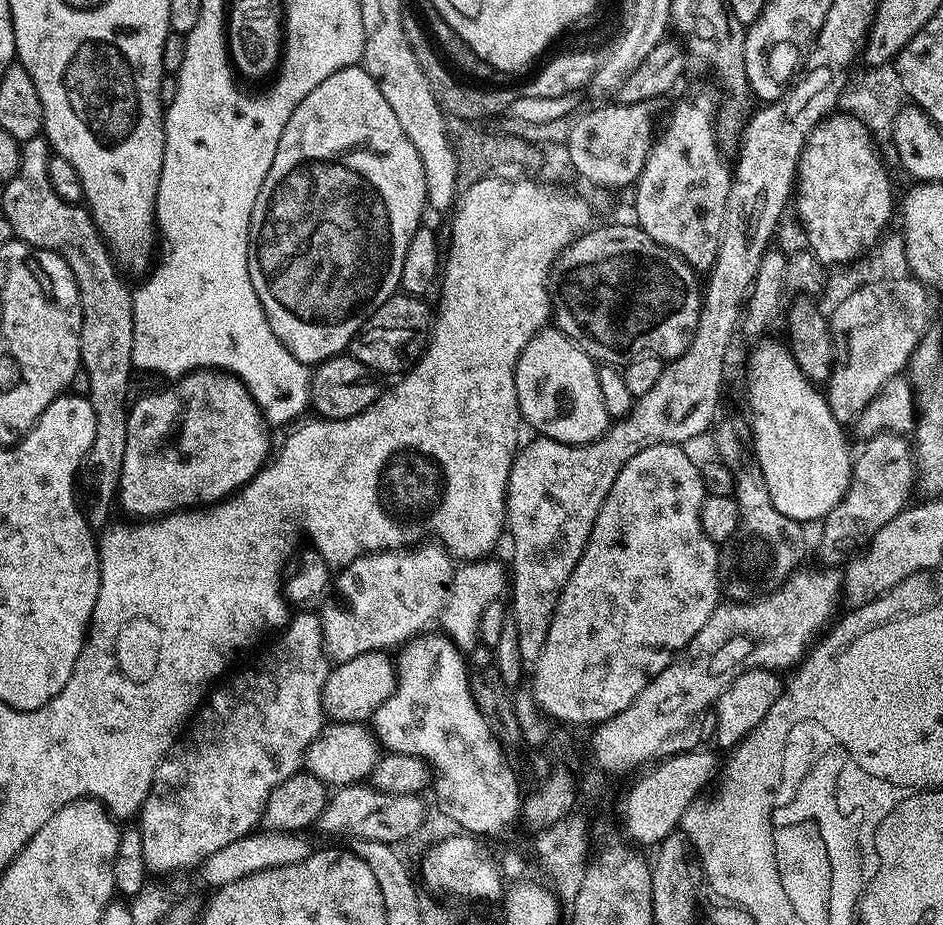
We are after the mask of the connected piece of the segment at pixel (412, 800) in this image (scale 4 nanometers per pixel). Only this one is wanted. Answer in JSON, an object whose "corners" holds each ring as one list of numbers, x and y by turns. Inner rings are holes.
{"corners":[[368,784,348,785,337,789,329,797,320,819,320,827,328,834,344,836,348,840,360,837,383,844,399,844,421,828,426,816,422,801,420,796,386,794]]}

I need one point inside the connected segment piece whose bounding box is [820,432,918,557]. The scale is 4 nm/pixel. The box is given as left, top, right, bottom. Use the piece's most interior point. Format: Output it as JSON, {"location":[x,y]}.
{"location":[883,473]}

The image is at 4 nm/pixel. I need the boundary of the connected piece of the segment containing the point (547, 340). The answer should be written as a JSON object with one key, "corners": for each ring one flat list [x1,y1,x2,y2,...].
{"corners":[[546,326,525,346,516,367,518,406,525,425,546,440,592,444,610,428,610,417,598,386,597,361,555,326]]}

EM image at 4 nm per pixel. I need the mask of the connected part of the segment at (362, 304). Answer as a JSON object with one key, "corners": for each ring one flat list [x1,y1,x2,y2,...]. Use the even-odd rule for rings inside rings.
{"corners":[[357,66,338,70,338,74,330,74,326,82,314,86,314,90,298,102,298,110,290,114,290,122,286,122,286,130,282,130,282,138,278,138,274,163,270,166,270,174,266,174,266,182,262,182,262,190,258,190,258,202,254,202,248,227,250,282,254,282,254,290,266,310,274,334,278,334,290,354,309,366,319,366,330,357,341,355,351,345,361,326,378,310,378,306,397,295,402,278,402,258,406,258,410,238,414,238,416,229,421,227,420,215,423,212,426,212,426,174,422,170,422,158,418,158,414,142,406,138,406,130,402,130,394,110,390,110,386,98,382,98,382,90,378,90,374,78,370,78,363,66]]}

